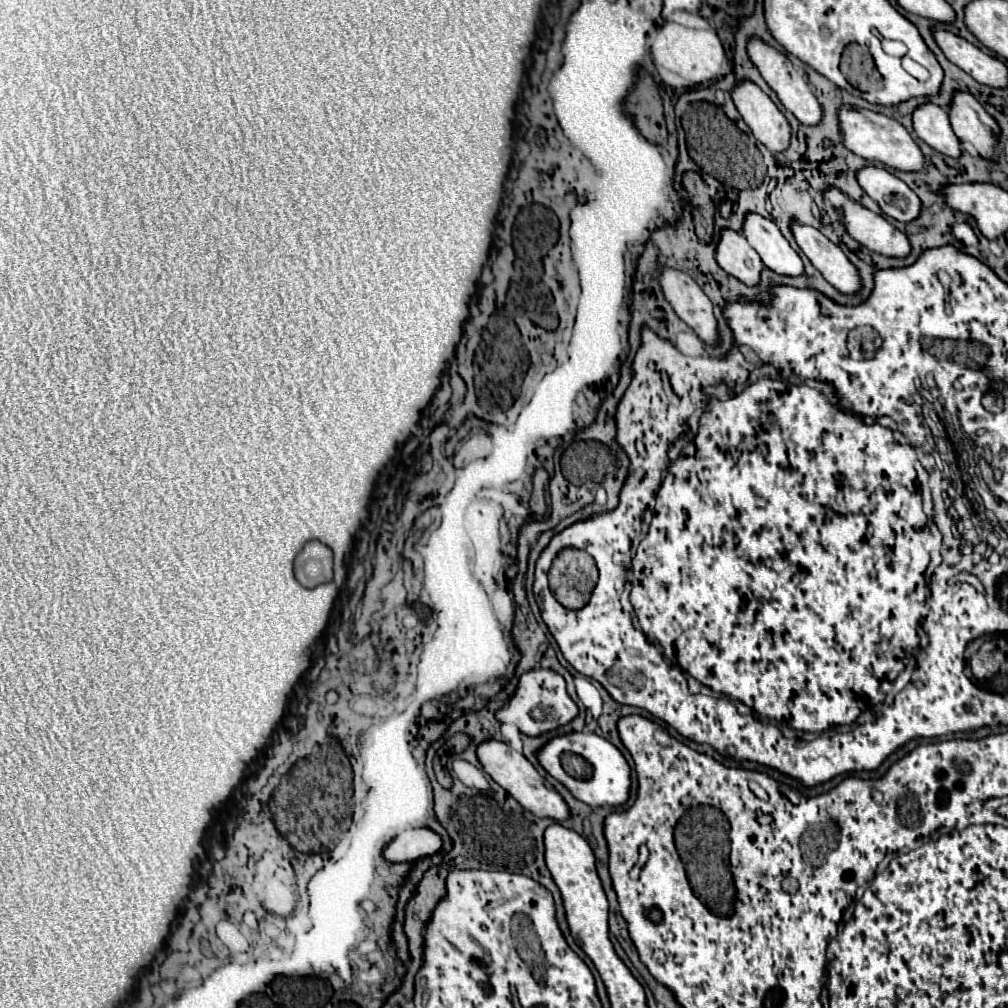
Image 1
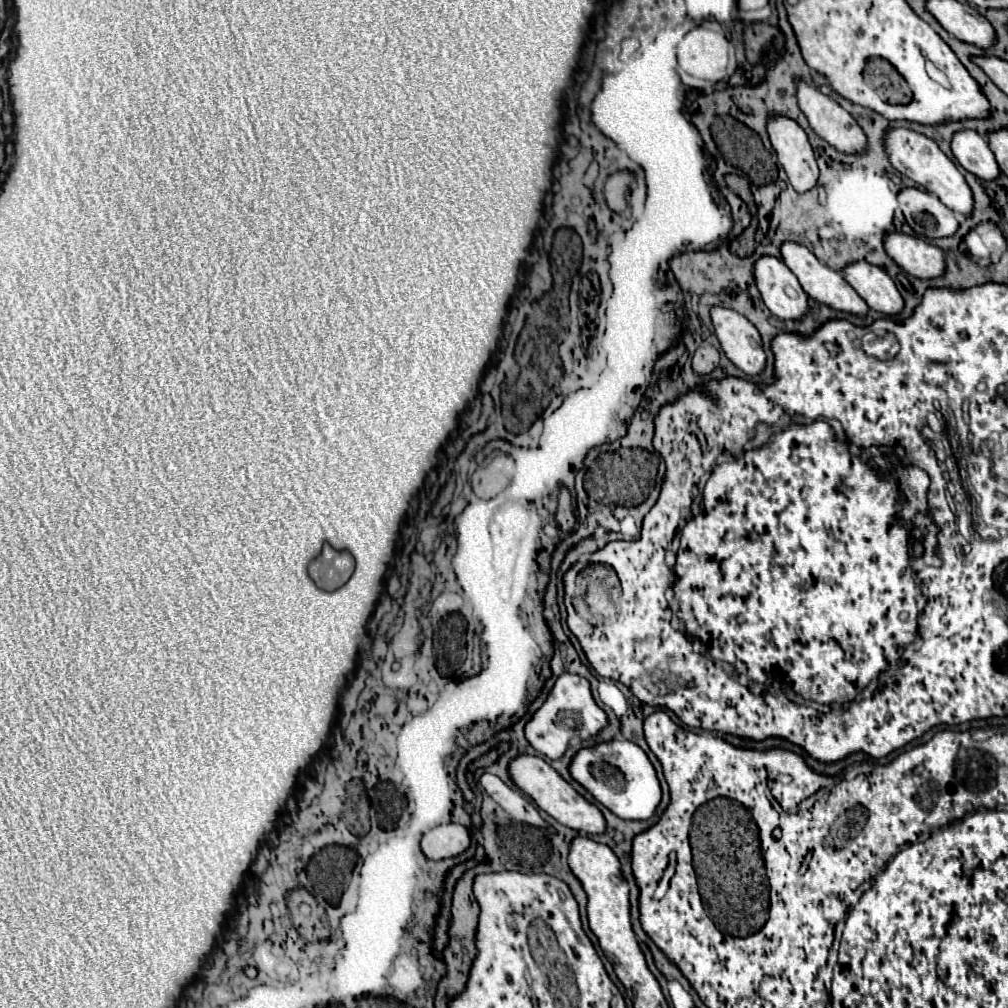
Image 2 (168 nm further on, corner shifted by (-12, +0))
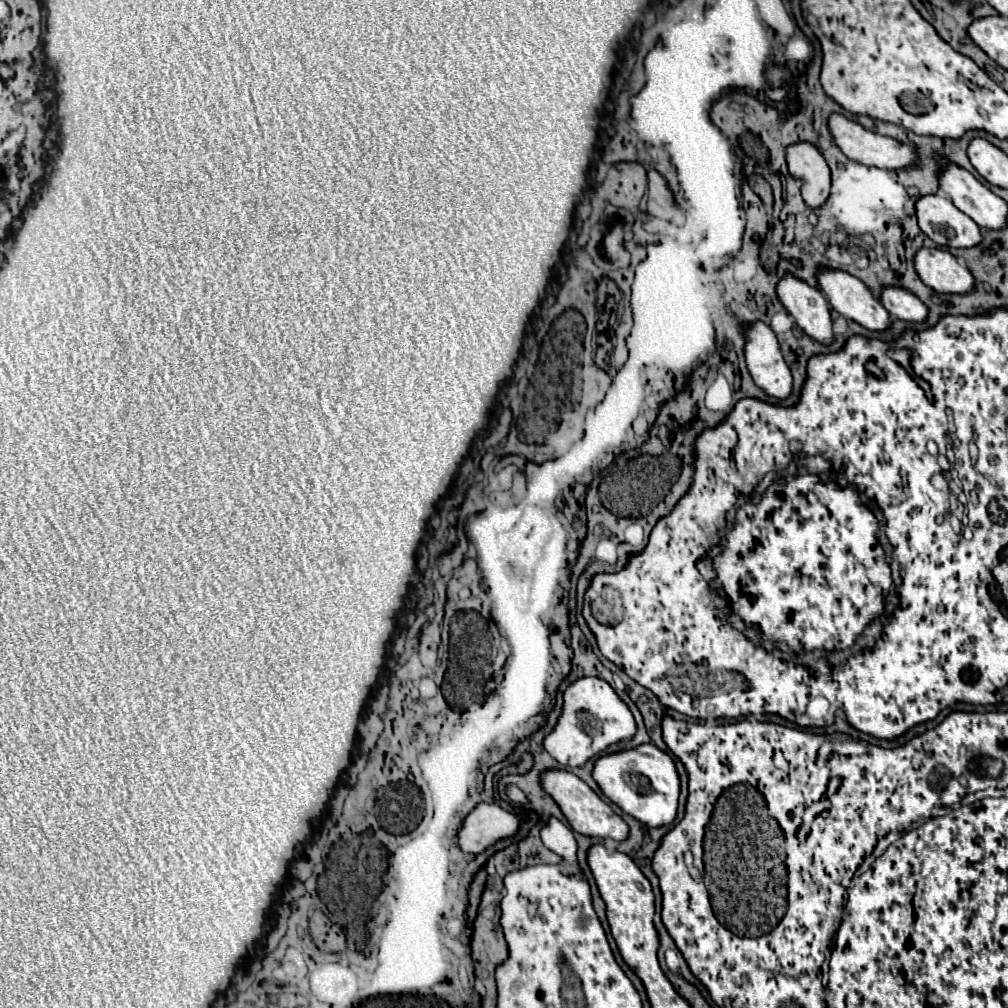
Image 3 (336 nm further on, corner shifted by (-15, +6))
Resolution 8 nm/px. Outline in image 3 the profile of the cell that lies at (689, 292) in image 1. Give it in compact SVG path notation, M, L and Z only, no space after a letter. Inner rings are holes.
M754 322L744 336L746 364L756 386L772 398L786 400L792 394L792 372L782 358L776 334L764 322Z

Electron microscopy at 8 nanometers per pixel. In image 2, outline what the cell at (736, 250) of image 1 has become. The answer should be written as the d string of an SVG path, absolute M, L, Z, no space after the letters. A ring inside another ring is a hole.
M759 256L753 264L753 278L765 306L781 320L805 316L807 294L793 272L775 256Z

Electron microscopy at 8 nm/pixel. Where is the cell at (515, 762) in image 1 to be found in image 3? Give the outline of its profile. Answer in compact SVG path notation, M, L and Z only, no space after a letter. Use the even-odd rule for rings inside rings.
M546 770L542 774L542 786L544 790L556 800L564 816L568 818L574 832L580 832L590 838L612 838L616 842L622 842L628 838L628 824L618 816L586 782L582 782L578 776L566 772L566 770Z

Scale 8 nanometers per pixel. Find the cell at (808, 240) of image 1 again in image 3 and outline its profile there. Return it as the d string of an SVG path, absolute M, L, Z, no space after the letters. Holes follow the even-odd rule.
M884 288L880 302L890 312L892 318L914 324L922 324L928 318L928 308L908 290Z

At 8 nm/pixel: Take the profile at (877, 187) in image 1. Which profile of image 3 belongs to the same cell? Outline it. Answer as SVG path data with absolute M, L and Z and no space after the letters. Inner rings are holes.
M944 194L922 196L916 202L920 230L938 246L972 248L982 242L980 226L960 212Z

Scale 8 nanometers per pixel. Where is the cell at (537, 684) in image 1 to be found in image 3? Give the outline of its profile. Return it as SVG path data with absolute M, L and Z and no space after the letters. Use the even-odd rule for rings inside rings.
M580 678L564 692L564 708L556 728L546 736L544 748L562 766L580 766L592 756L604 752L608 746L632 740L636 734L636 720L624 700L602 678Z

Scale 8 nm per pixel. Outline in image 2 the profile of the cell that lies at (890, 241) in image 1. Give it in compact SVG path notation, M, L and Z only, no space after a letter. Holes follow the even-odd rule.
M889 232L883 238L883 246L889 258L915 278L935 278L945 270L943 250L917 236Z

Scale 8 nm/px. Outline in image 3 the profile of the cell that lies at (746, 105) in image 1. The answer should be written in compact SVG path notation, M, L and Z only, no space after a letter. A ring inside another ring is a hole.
M798 142L788 146L786 160L792 178L800 180L800 192L808 208L822 208L830 196L830 168L816 146Z

